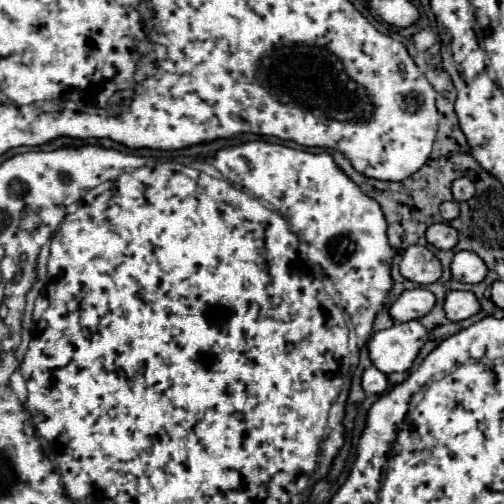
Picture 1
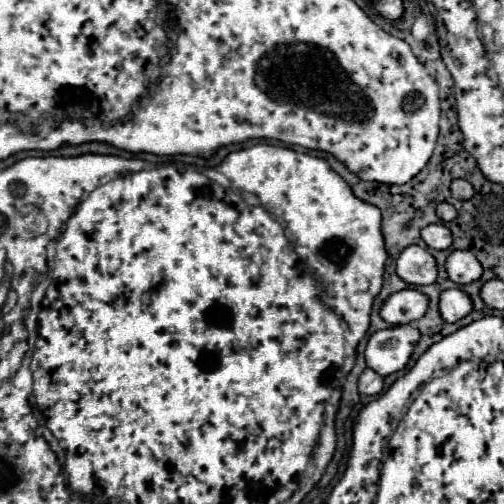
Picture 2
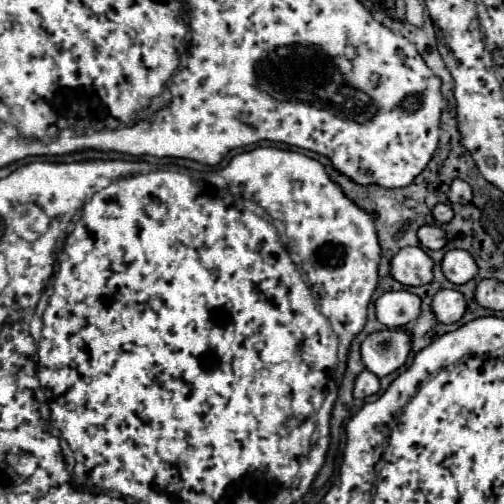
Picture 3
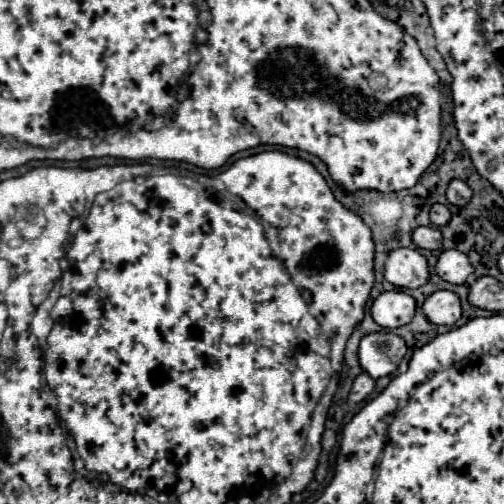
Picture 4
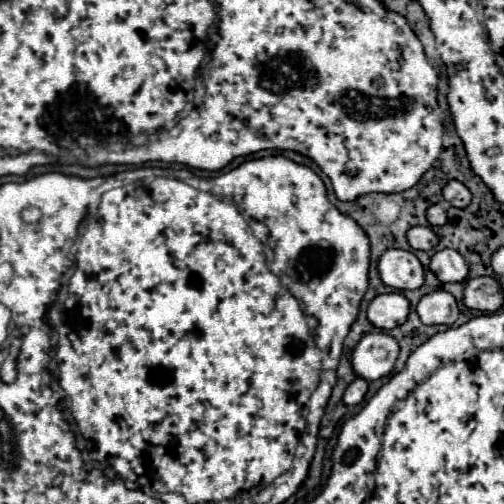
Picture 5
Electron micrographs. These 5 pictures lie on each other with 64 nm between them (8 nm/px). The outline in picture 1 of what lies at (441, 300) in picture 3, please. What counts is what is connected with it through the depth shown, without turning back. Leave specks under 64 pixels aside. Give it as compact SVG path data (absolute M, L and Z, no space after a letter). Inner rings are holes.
M450 290L446 294L444 312L446 312L446 318L448 320L458 322L458 320L464 320L464 318L474 316L478 310L480 310L480 304L478 304L478 300L476 300L476 296L472 292Z

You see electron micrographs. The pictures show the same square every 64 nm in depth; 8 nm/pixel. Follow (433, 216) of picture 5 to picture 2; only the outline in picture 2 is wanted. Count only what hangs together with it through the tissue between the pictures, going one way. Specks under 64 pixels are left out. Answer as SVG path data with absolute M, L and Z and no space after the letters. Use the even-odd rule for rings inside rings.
M442 202L442 204L438 204L438 208L436 208L436 214L438 214L438 218L440 218L440 220L444 220L444 222L450 222L450 220L454 220L454 218L456 218L456 208L454 208L452 204L446 204L446 202Z

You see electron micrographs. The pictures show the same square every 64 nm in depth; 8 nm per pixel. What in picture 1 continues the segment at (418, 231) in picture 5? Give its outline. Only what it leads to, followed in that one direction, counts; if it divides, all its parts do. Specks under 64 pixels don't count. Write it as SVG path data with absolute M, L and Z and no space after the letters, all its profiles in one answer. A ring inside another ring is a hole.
M432 224L428 230L426 230L426 240L428 244L432 244L434 248L440 248L440 250L450 250L454 248L456 240L458 240L458 232L450 226L450 224Z

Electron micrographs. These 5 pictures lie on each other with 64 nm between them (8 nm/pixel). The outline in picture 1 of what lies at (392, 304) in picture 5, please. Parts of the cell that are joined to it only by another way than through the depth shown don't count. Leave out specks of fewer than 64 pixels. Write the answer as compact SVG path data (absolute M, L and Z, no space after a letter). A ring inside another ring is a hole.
M414 288L414 290L404 290L388 308L388 314L394 322L408 322L408 320L418 320L422 316L426 316L432 306L434 306L436 298L432 296L432 292L424 290L424 288Z

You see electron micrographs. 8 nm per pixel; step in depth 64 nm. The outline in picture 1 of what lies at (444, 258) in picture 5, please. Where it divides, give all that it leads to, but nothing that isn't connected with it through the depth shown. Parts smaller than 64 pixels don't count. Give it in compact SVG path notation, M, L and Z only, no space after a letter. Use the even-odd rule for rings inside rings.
M462 250L462 252L454 254L452 264L450 264L450 272L452 272L452 278L458 280L458 282L472 282L472 284L476 284L476 282L484 280L488 268L474 252Z

